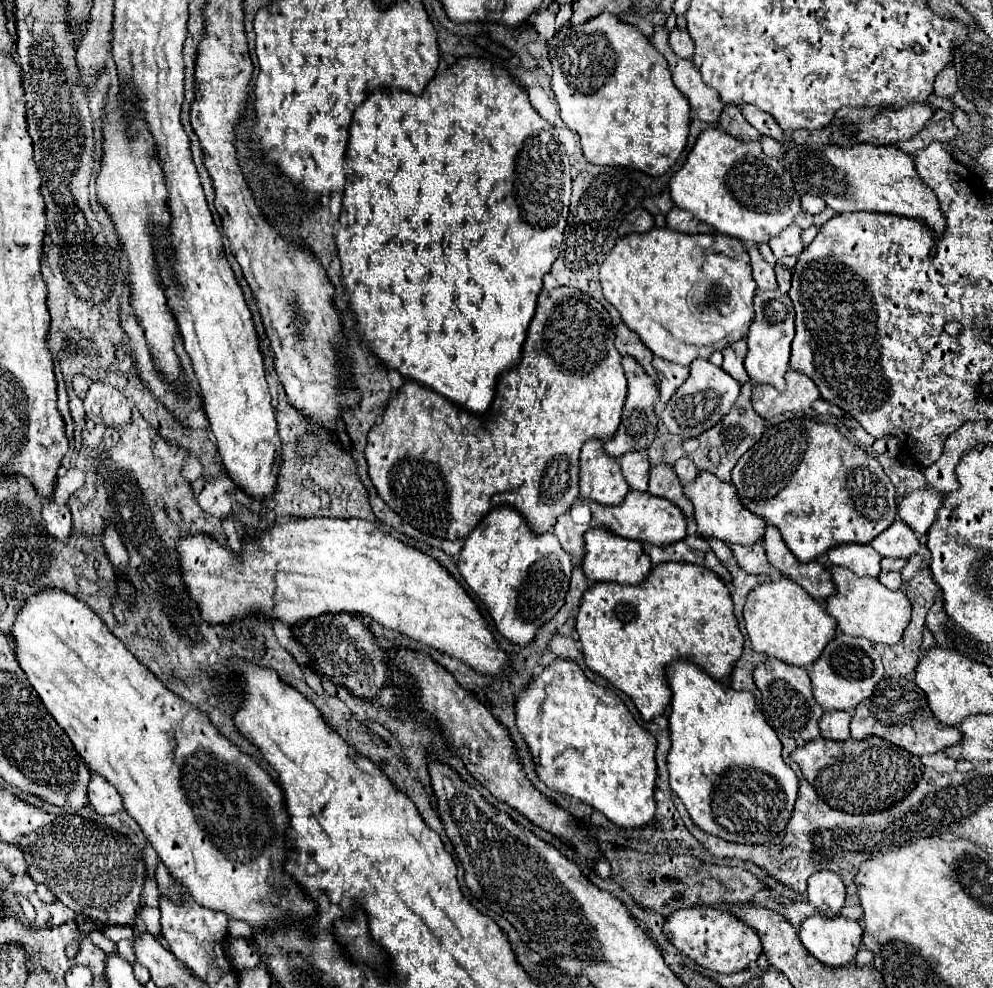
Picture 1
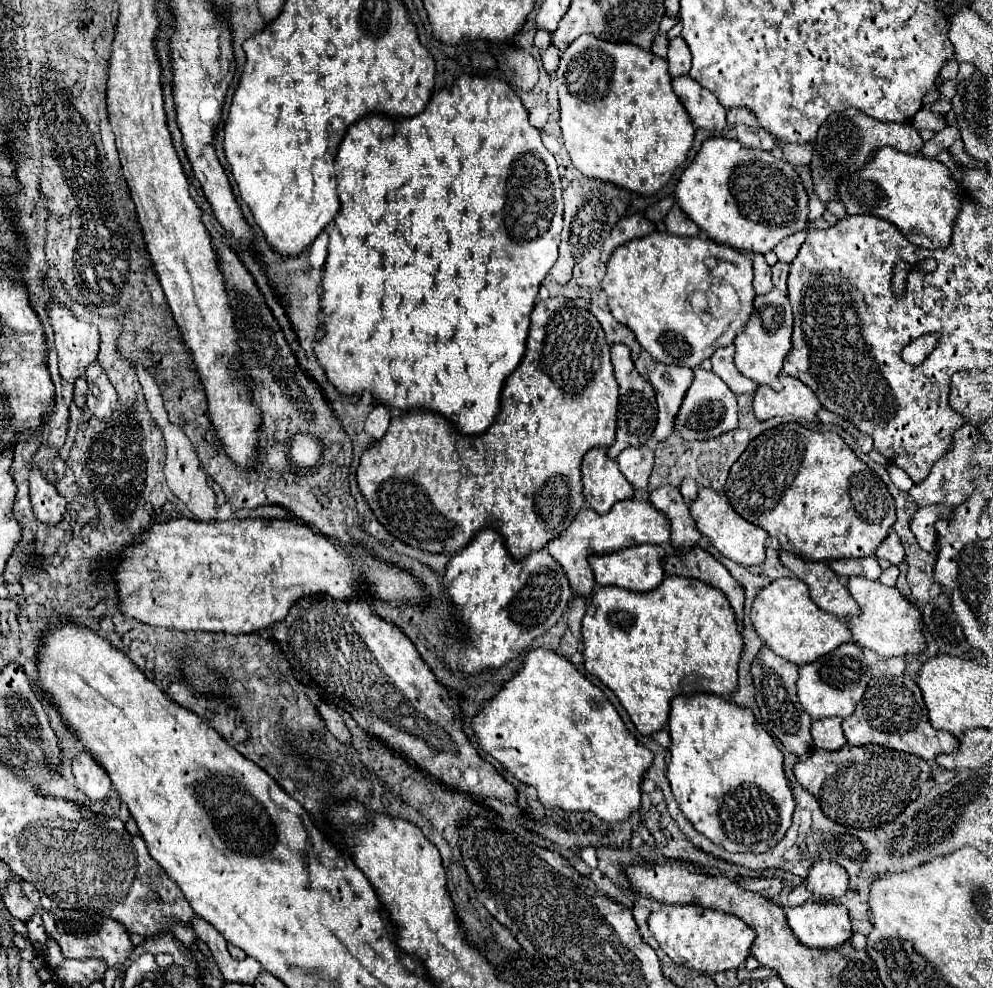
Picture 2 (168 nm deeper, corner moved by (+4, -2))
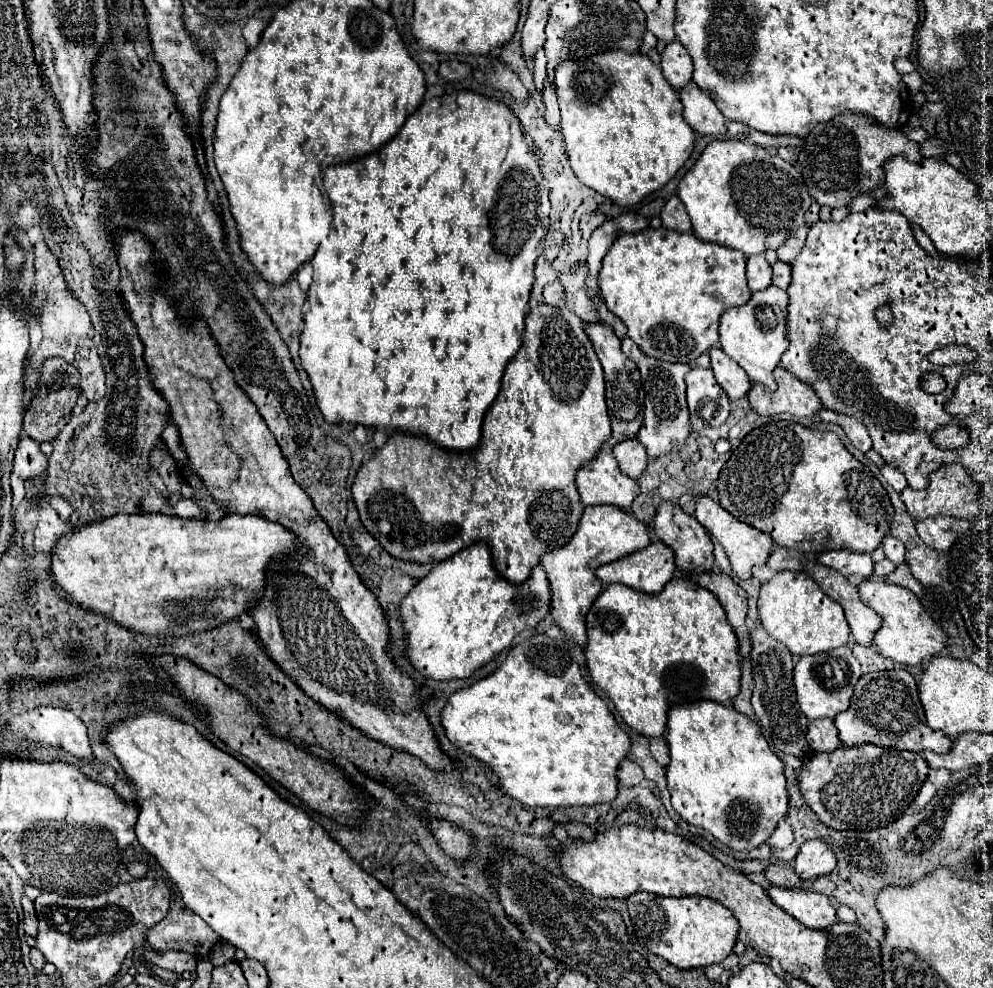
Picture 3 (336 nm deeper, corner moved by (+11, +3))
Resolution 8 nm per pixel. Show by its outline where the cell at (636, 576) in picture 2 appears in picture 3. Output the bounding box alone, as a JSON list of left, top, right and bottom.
[594,543,674,593]

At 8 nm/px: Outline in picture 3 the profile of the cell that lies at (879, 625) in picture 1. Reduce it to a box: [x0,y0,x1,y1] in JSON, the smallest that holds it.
[858,579,948,665]

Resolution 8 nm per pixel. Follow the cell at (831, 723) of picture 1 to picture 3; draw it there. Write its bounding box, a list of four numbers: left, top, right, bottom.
[806,719,840,751]

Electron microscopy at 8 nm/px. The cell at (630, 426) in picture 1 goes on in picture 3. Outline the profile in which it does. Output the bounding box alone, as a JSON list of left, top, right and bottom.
[586,323,644,447]

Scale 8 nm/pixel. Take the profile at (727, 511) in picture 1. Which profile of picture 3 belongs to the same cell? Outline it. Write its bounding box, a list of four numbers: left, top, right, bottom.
[692,495,772,579]

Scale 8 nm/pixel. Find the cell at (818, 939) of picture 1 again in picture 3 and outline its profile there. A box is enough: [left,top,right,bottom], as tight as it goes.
[768,885,838,929]

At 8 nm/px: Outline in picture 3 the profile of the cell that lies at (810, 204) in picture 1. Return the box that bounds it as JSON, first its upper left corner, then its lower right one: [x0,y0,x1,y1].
[848,195,872,213]

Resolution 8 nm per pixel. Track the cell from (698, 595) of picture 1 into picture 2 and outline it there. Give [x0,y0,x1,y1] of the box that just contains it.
[581,576,743,736]

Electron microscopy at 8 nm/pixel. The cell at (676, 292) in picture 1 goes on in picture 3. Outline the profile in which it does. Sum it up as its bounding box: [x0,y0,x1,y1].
[598,227,752,363]

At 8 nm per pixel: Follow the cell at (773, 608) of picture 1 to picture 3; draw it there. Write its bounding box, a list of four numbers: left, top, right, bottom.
[758,571,850,655]

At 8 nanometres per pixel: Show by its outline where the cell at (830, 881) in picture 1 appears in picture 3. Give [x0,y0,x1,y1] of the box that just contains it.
[794,839,836,879]

